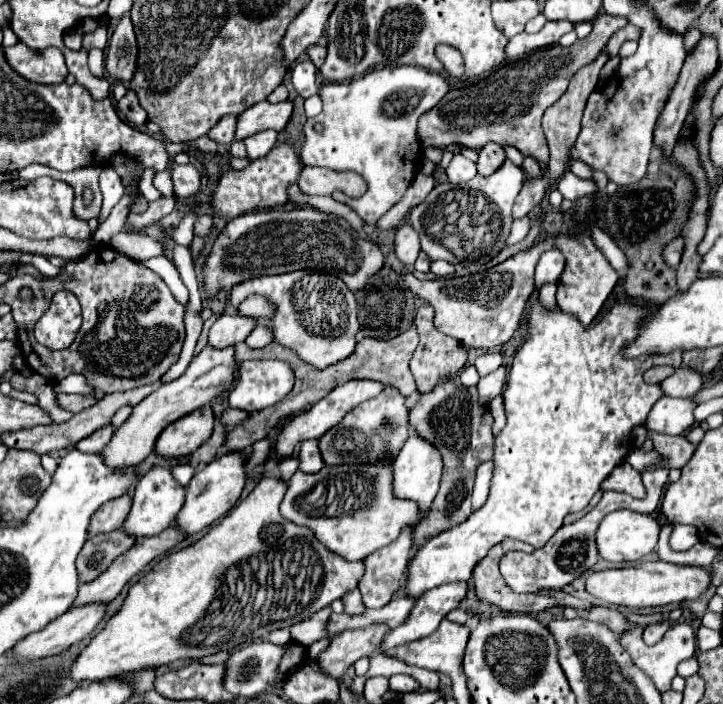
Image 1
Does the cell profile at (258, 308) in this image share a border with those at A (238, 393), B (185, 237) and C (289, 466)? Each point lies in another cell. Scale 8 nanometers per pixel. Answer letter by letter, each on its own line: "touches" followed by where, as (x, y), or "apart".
A: apart
B: apart
C: apart

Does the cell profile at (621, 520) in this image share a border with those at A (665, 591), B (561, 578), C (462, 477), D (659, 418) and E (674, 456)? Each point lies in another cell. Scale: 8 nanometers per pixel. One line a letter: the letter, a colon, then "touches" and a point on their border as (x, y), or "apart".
A: touches (632, 563)
B: touches (609, 513)
C: apart
D: apart
E: apart

